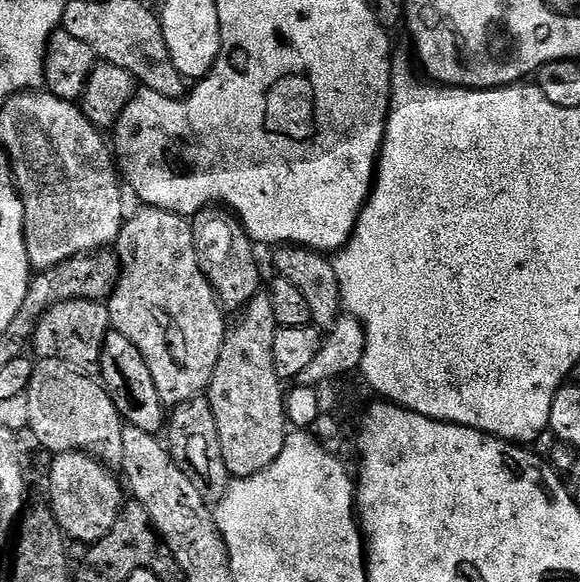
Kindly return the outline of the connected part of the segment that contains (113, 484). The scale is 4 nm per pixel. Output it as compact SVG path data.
M80 451L59 453L50 465L50 481L54 484L54 498L48 501L50 510L54 513L56 523L71 542L79 541L82 547L94 545L108 531L120 515L124 504L124 485L117 476L113 477L111 470Z

